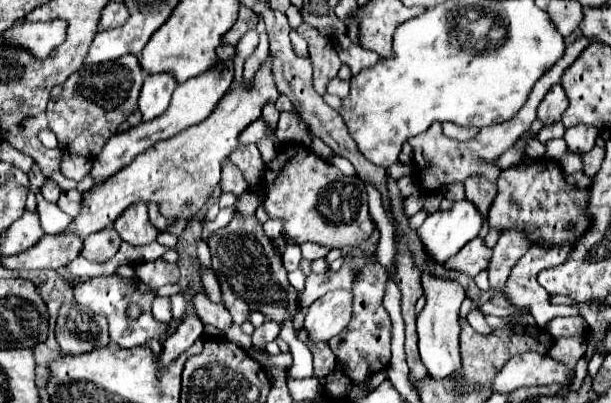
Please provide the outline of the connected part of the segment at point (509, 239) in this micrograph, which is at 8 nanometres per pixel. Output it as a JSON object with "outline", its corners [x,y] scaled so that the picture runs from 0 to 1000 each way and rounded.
{"outline":[[[827,571],[817,586],[817,600],[807,615],[804,655],[797,665],[800,705],[810,730],[823,730],[827,700],[830,700],[840,660],[849,650],[849,640],[856,640],[856,630],[863,630],[866,615],[869,615],[869,600],[863,600],[863,591],[856,591],[856,581],[849,581],[849,571]]]}

